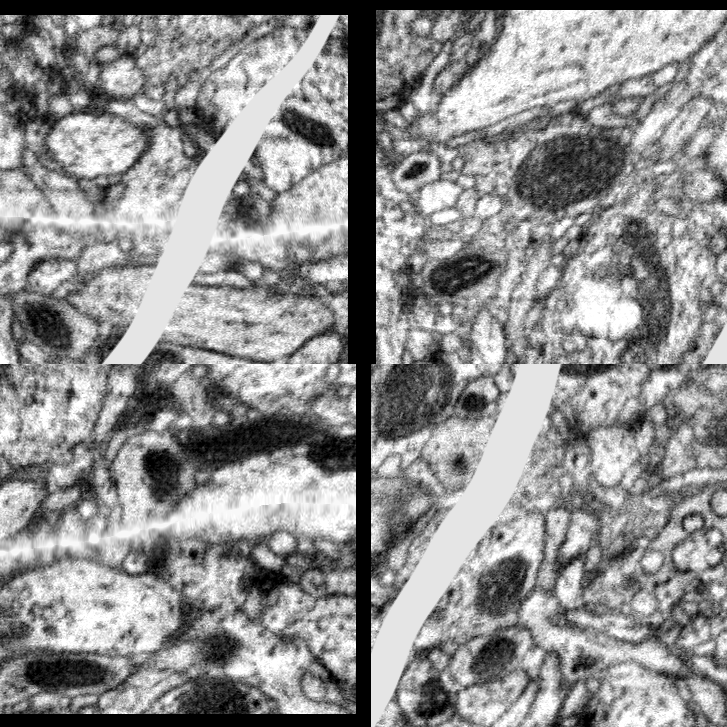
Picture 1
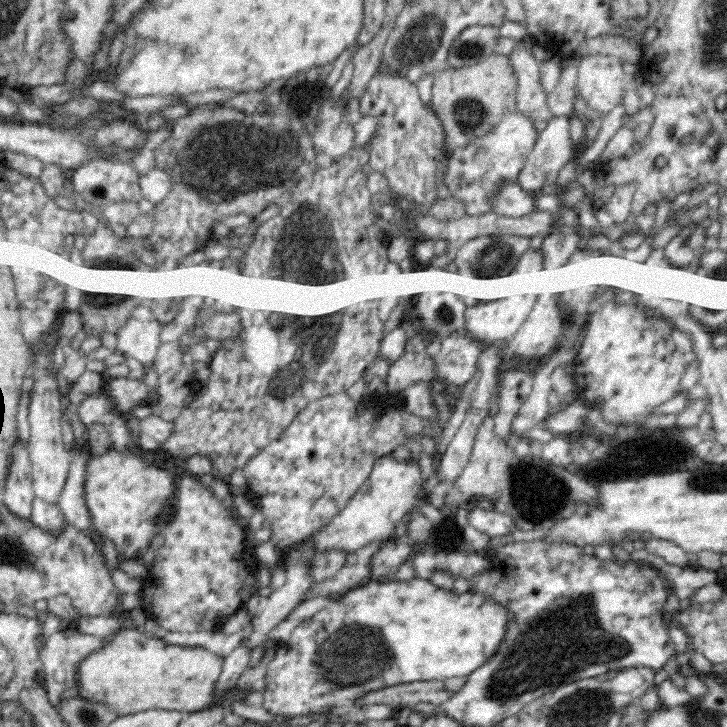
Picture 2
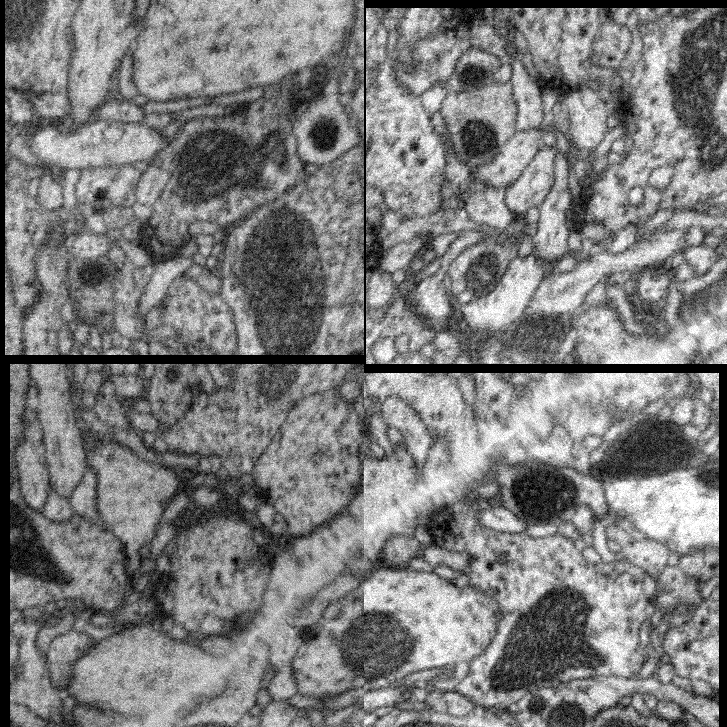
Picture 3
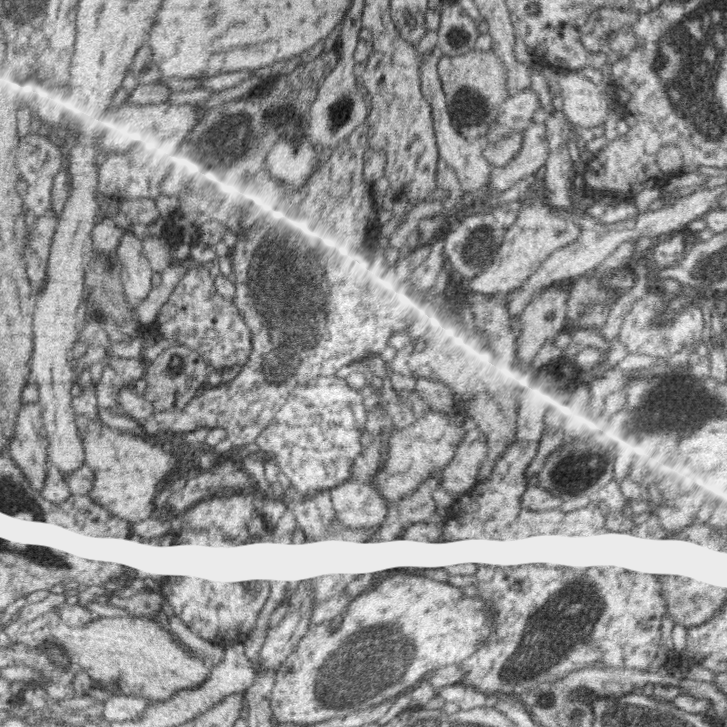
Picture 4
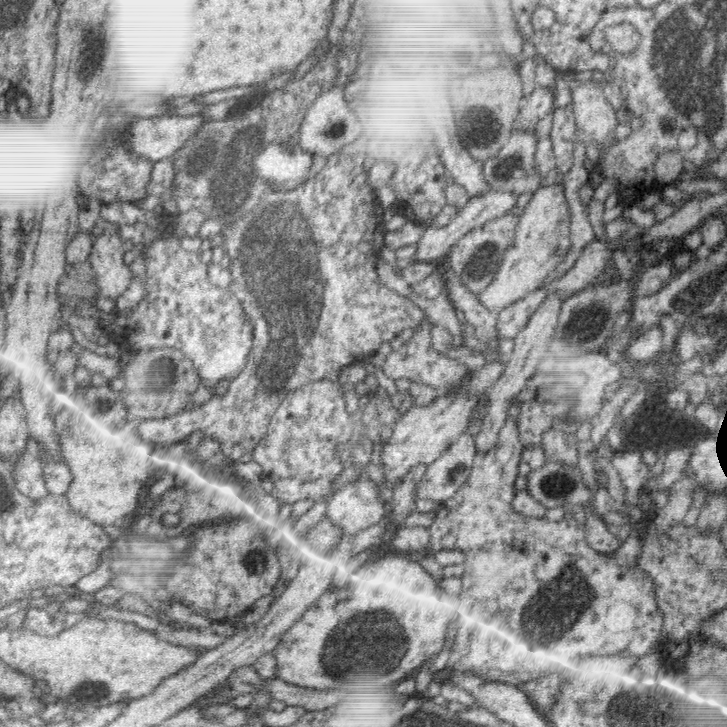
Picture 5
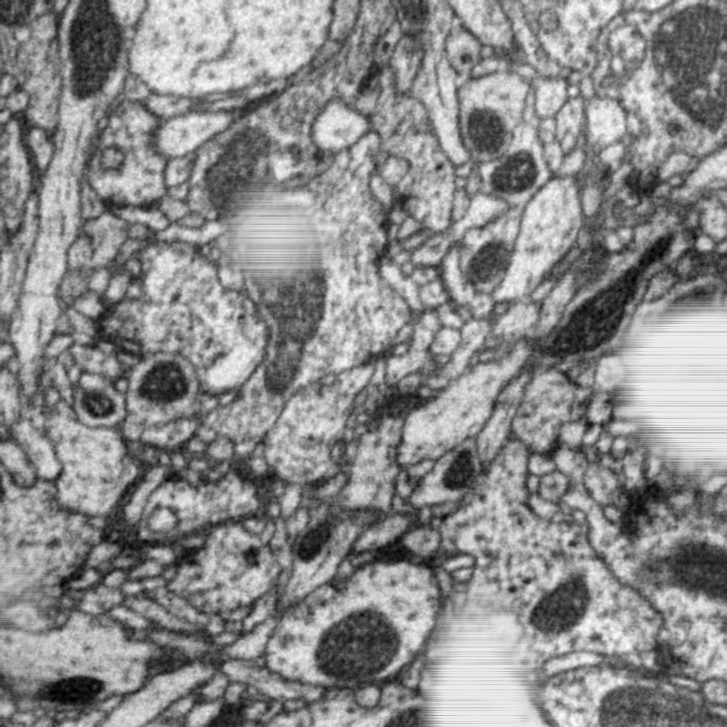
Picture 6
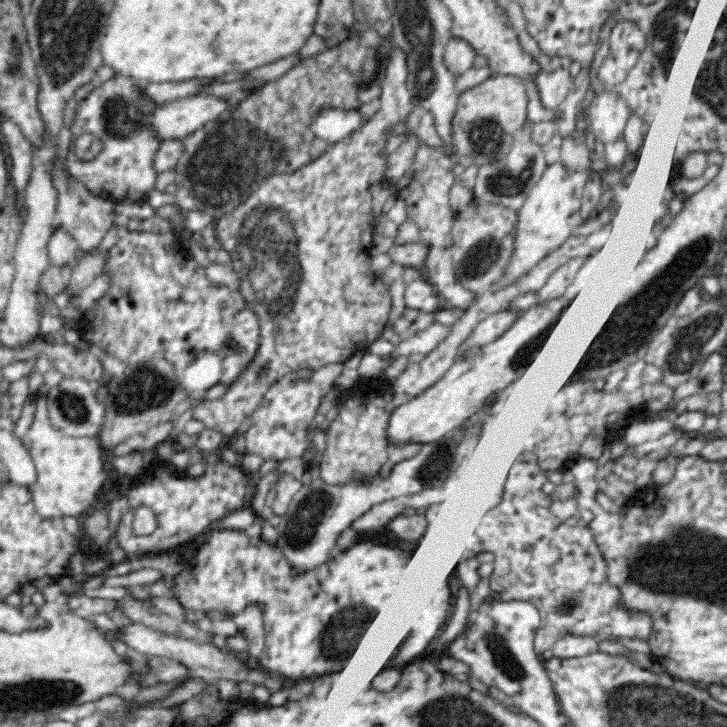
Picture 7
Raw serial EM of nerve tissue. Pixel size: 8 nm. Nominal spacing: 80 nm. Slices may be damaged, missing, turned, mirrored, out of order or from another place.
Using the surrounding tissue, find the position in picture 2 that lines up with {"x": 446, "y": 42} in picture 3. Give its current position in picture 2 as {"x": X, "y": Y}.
{"x": 438, "y": 18}

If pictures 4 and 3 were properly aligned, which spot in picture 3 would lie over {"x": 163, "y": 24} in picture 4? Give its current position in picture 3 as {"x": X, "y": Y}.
{"x": 146, "y": 43}

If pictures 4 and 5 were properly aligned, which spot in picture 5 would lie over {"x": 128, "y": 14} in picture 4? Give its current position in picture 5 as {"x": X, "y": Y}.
{"x": 107, "y": 31}

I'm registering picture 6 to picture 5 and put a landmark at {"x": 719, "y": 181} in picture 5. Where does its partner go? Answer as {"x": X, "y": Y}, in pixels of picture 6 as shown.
{"x": 724, "y": 183}

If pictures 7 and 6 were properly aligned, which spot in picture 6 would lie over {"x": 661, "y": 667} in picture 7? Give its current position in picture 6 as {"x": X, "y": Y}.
{"x": 662, "y": 671}

